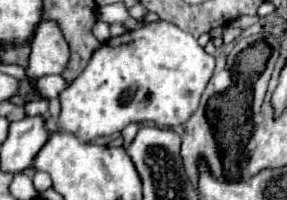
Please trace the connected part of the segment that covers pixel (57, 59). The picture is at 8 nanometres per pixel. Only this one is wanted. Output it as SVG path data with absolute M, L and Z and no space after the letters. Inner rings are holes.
M42 20L32 42L26 76L40 78L46 74L62 74L66 62L70 62L70 46L66 38L62 38L62 30L58 30L56 22Z

